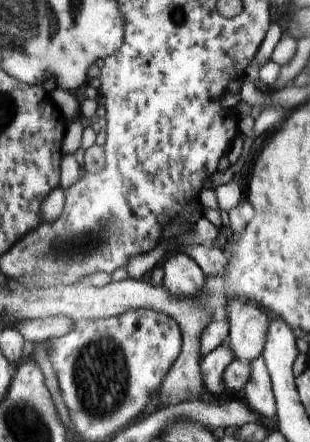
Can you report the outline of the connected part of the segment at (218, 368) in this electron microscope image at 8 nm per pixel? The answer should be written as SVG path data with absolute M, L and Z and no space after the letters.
M227 341L224 344L220 344L215 350L212 350L207 356L201 358L199 368L205 390L208 390L211 394L228 392L226 384L224 384L224 370L234 360L234 352L228 346Z

